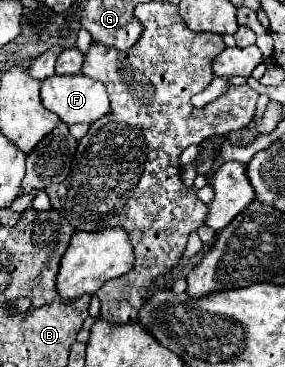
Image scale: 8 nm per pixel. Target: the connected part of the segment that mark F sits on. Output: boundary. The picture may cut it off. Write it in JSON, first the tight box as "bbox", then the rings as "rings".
{"bbox":[40,74,108,124],"rings":[[[54,74],[52,78],[42,82],[40,98],[42,98],[42,104],[48,110],[56,112],[60,116],[60,120],[66,122],[66,124],[76,124],[76,122],[92,124],[108,112],[108,92],[104,90],[104,84],[92,80],[84,74],[78,74],[78,76],[58,76],[58,74]]]}

